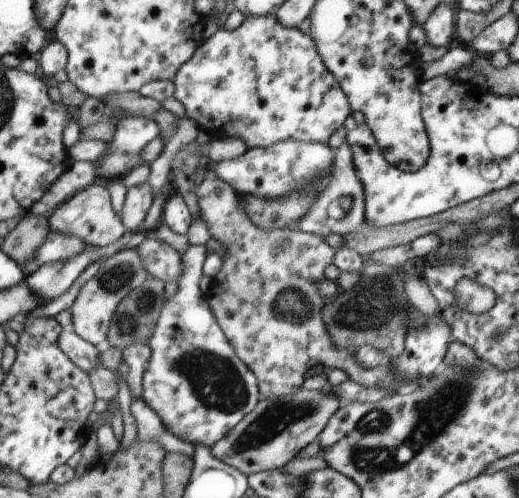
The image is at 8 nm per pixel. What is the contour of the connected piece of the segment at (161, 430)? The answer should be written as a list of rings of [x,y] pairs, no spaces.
[[[131,396],[130,412],[137,424],[137,442],[162,442],[168,453],[180,453],[193,460],[196,452],[193,445],[167,431],[158,414],[142,398]]]

